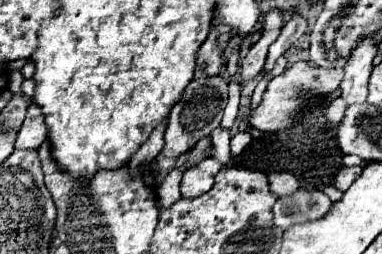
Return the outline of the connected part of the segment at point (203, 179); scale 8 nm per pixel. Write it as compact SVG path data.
M207 157L197 167L185 171L185 175L181 179L181 195L183 197L197 197L203 189L209 191L213 185L213 177L219 169L221 169L221 165L217 161L213 161L211 157Z

